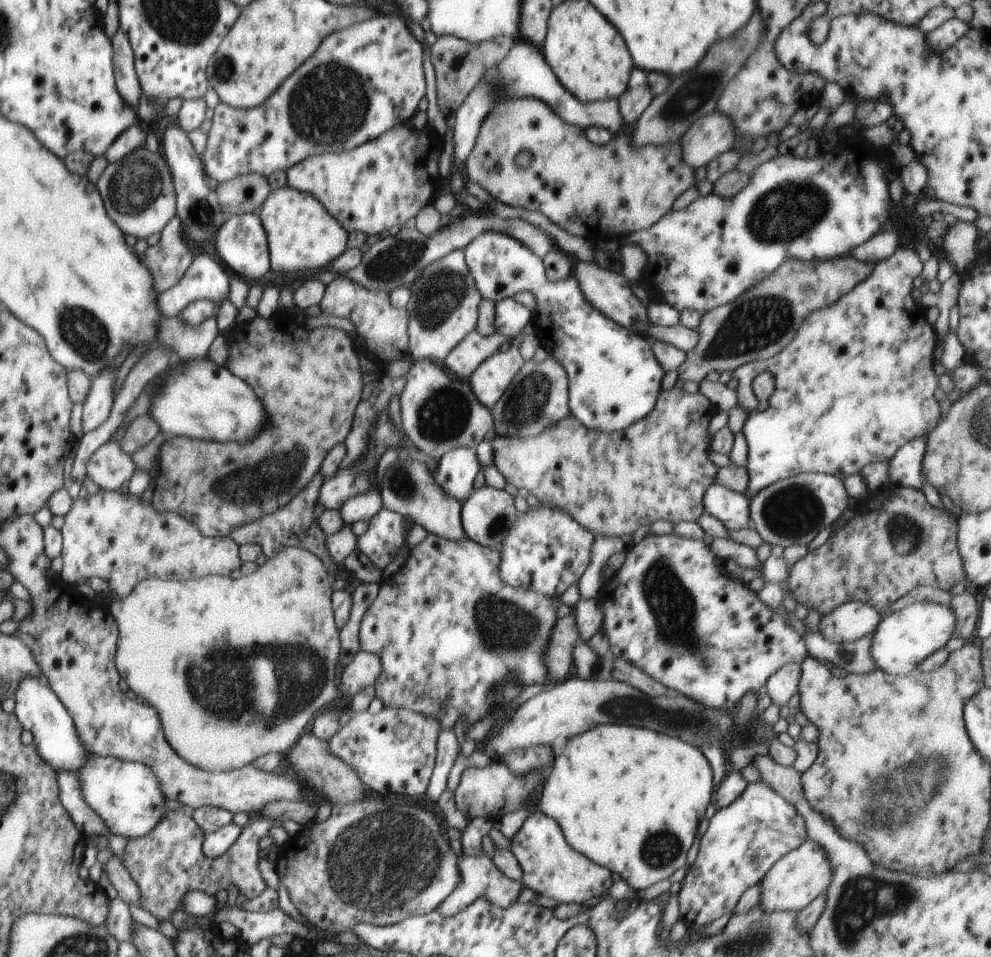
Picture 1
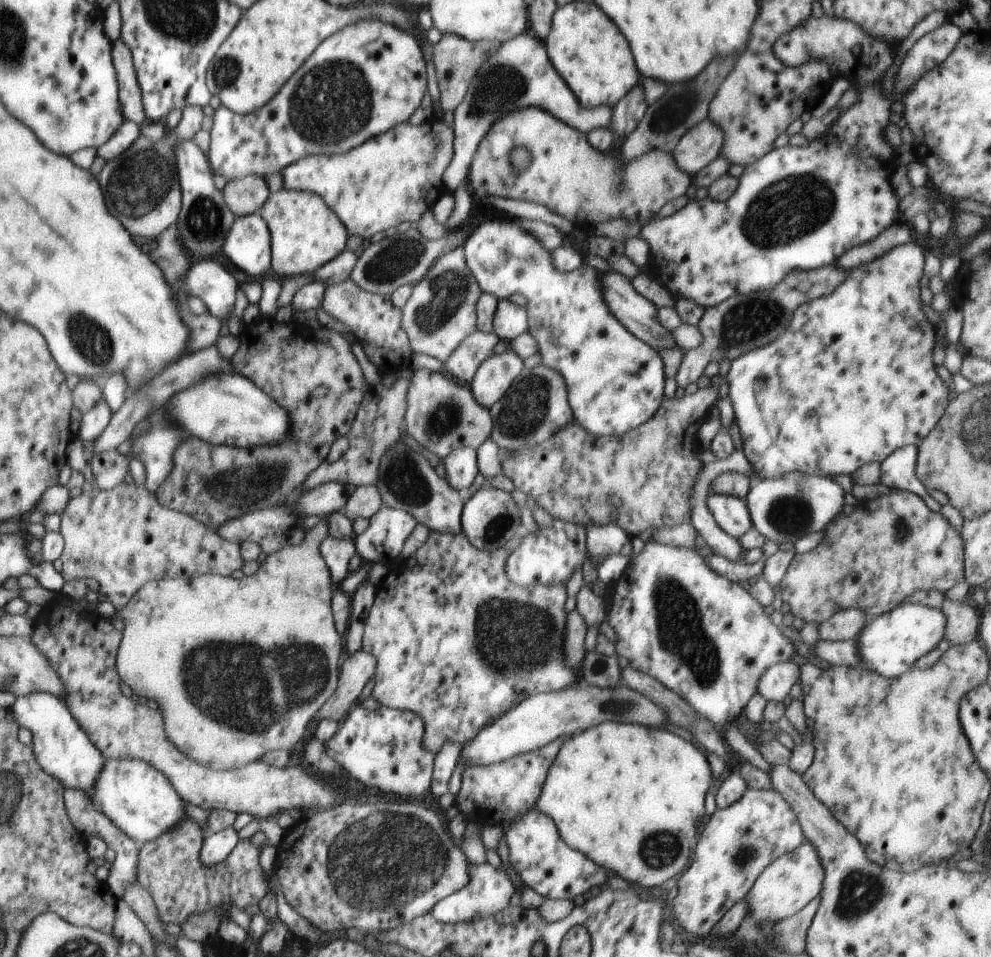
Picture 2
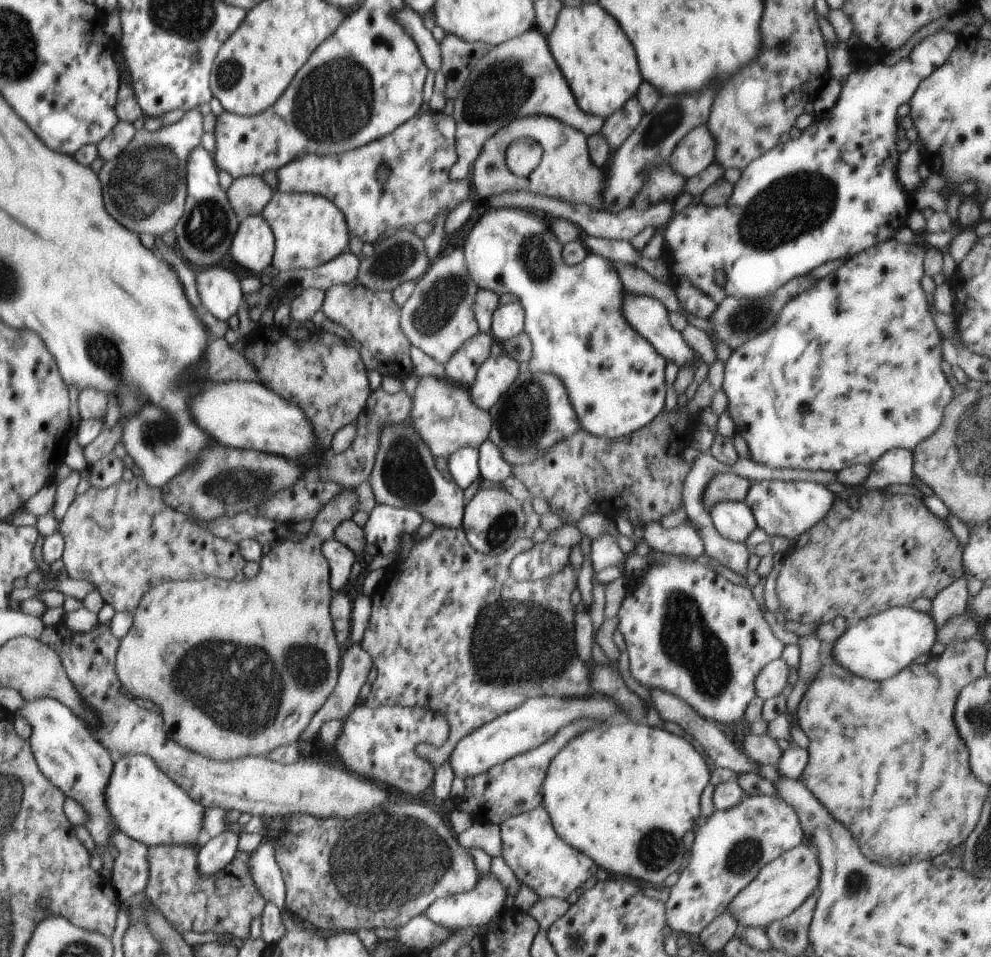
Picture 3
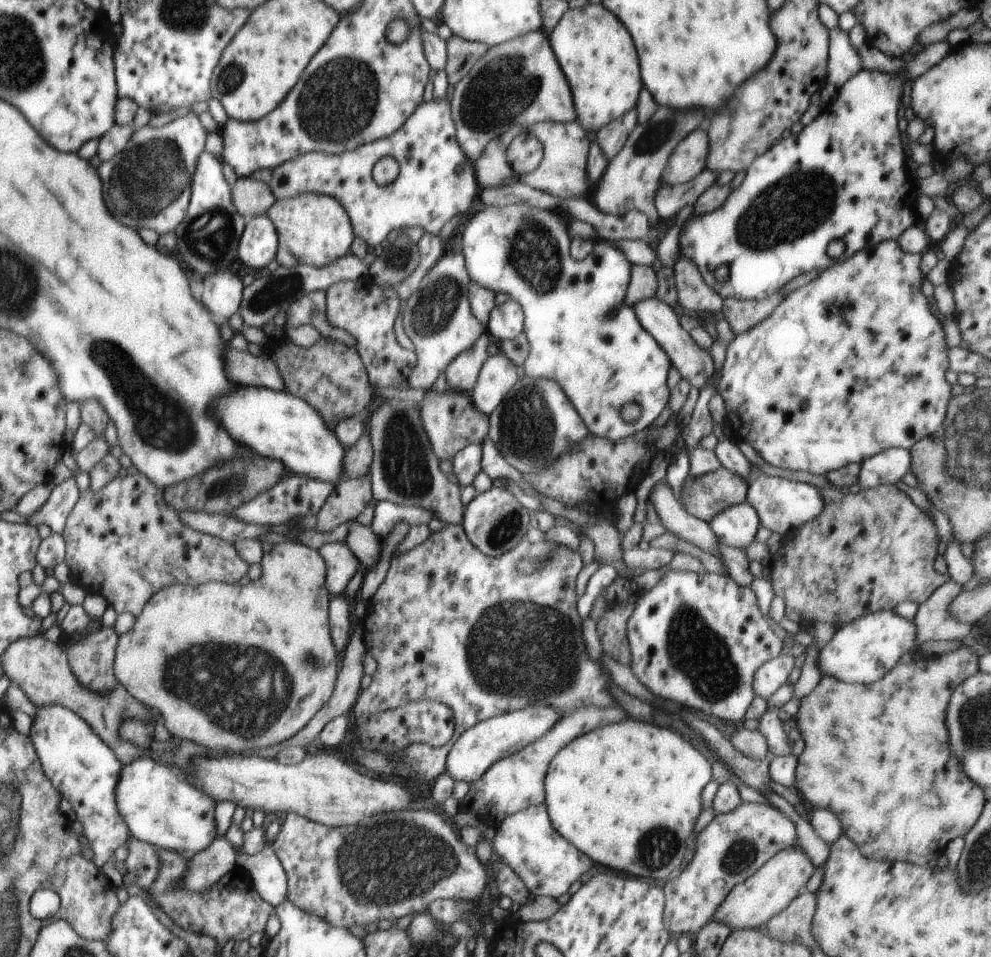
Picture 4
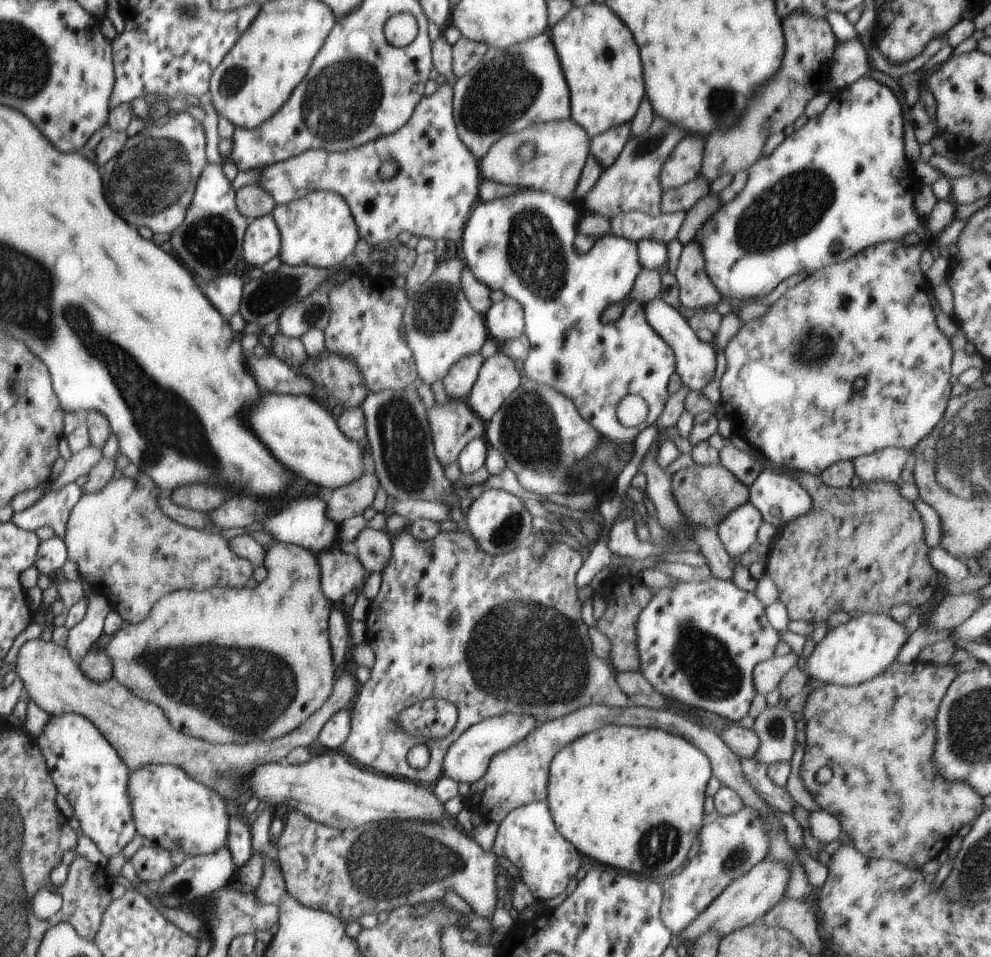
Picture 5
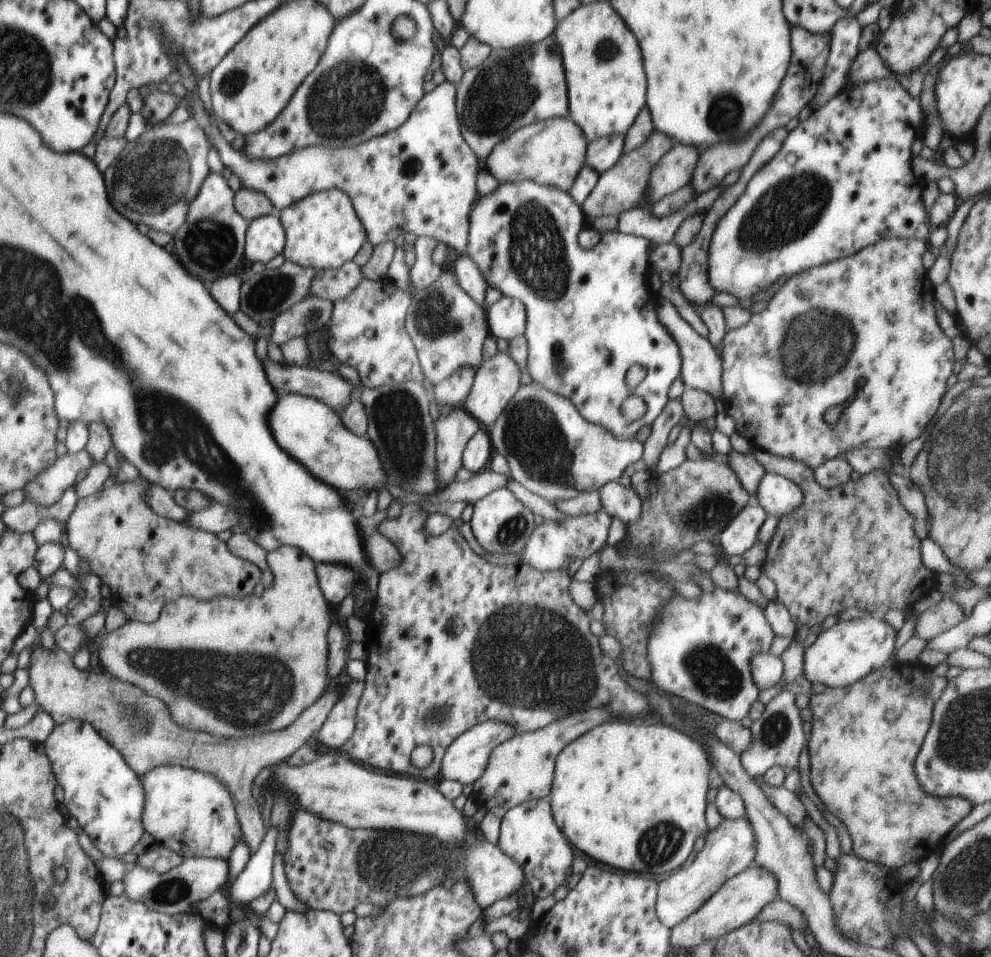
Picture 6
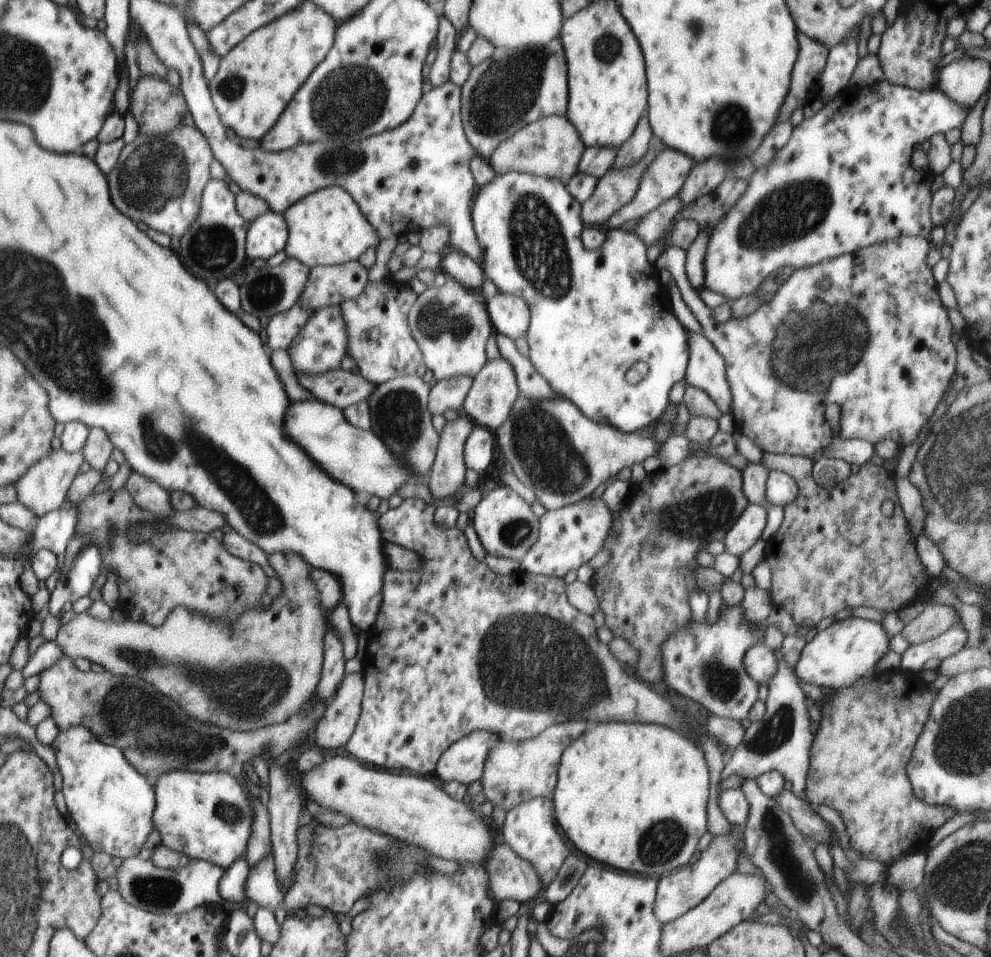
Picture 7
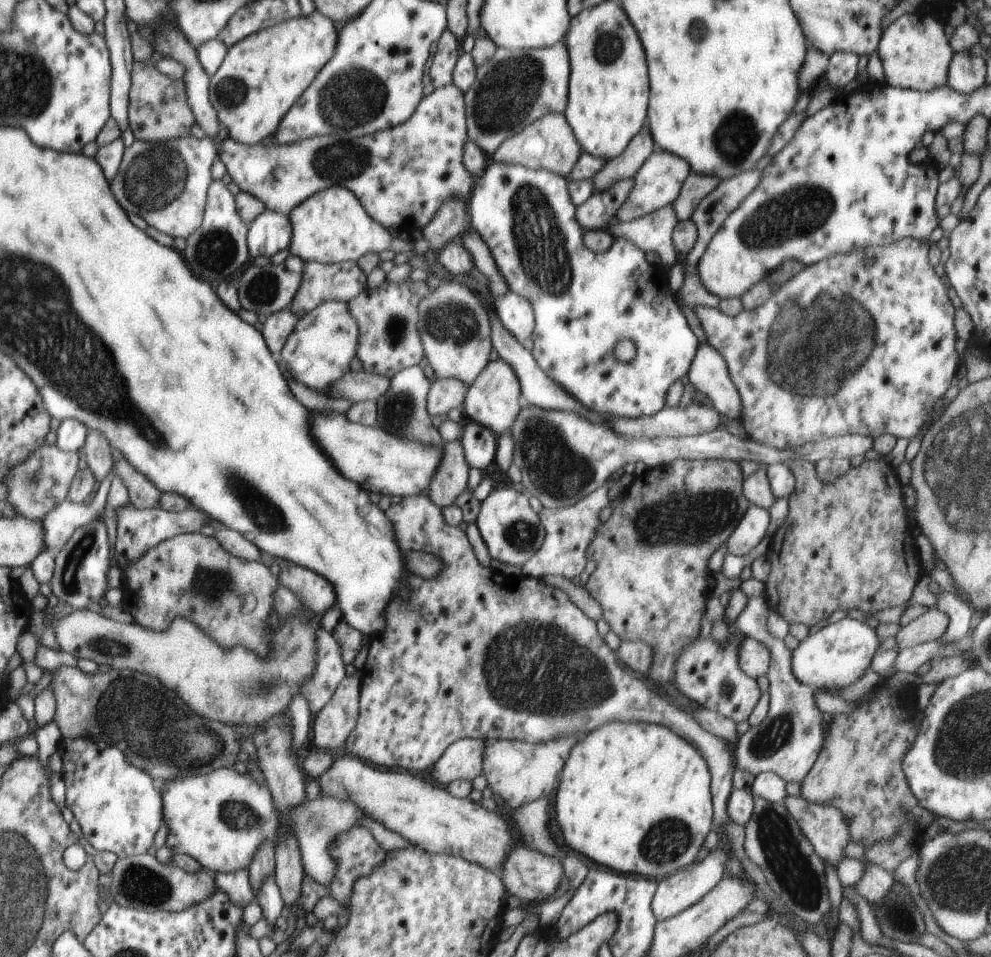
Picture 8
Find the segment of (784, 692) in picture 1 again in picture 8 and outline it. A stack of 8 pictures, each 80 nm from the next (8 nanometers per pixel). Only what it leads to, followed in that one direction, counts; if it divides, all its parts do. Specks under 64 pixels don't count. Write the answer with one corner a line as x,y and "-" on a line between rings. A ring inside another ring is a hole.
724,616
723,622
728,625
730,634
738,634
740,636
740,648
738,648
738,664
740,670
748,677
757,679
760,676
765,676
770,667
771,654
768,648
759,641
753,640
751,637
746,637
740,633
737,627
726,619

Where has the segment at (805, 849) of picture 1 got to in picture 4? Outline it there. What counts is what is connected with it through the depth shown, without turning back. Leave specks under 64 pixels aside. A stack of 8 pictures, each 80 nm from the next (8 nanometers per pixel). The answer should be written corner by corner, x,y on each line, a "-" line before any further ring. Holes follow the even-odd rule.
791,847
778,852
776,856
772,856
766,864
758,868
753,876
746,878
740,884
736,884
728,892
724,902
712,914
711,920
726,924
731,931
763,928
770,918
775,918
782,910
788,908
796,896
803,896
804,888
814,874
814,867
802,849

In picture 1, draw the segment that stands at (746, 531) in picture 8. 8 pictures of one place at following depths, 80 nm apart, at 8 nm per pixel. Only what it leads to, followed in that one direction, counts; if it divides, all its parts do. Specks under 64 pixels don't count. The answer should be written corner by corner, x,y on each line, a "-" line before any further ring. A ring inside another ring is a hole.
712,483
704,493
705,510
715,516
727,530
748,529
751,525
749,500
720,483

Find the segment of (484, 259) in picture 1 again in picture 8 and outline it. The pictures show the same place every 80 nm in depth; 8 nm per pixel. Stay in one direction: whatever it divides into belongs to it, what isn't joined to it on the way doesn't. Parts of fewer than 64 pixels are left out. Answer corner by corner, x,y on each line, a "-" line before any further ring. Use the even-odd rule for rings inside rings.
494,162
487,164
484,168
484,174
475,179
472,191
468,199
468,213
472,226
480,239
488,246
492,252
492,259
496,260
496,266
502,274
502,278
506,280
508,288
512,293
518,294
527,300
530,300
534,308
534,316
536,316
536,324
534,332
532,332
532,348
533,358
536,358
538,366
548,374
556,382
568,392
572,398
576,398
586,410
596,412
596,414
606,414
611,416
624,416
624,419
638,418
638,416
652,416
667,406
666,392
672,386
672,382
681,380
683,376
688,374
688,370
695,358
699,343
694,332
691,330
684,313
676,304
674,296
671,294
668,284
668,276
660,267
648,264
645,260
645,253
632,244
626,238
615,238
612,248
608,248
606,253
599,255
591,252
584,245
583,230
580,224
576,224
576,207
572,204
568,191
567,180
564,176
550,172
550,170
530,169
520,164
504,164
504,162
-
620,340
634,340
638,354
632,362
622,364
614,358
614,346

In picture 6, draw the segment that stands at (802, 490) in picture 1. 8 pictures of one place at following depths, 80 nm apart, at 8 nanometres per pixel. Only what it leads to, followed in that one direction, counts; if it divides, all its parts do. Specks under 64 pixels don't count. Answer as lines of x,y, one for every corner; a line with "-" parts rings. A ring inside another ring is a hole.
766,473
754,499
767,515
776,516
780,520
782,516
788,515
788,512
799,508
804,496
800,488
787,477

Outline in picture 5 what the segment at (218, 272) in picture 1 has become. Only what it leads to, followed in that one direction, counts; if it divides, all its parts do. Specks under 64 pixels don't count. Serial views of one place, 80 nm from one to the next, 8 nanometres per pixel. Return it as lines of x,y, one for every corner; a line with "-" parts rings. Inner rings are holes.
224,274
206,284
206,298
222,314
222,318
230,318
234,312
240,311
244,286
238,276

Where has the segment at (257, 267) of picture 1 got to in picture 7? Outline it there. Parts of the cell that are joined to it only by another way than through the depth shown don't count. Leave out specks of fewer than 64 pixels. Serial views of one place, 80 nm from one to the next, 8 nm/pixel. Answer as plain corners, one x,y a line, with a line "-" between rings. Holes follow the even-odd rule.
266,212
249,224
245,248
252,261
269,260
277,252
284,251
288,240
288,226
284,216

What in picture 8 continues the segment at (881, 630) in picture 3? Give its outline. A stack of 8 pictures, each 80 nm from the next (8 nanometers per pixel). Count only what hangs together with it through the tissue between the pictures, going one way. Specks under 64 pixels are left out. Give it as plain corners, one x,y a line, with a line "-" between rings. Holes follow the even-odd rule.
844,618
818,630
806,640
800,641
800,644
791,652
792,674
798,682
813,690
844,689
868,672
872,657
879,649
881,640
876,635
876,629
870,624
862,620

